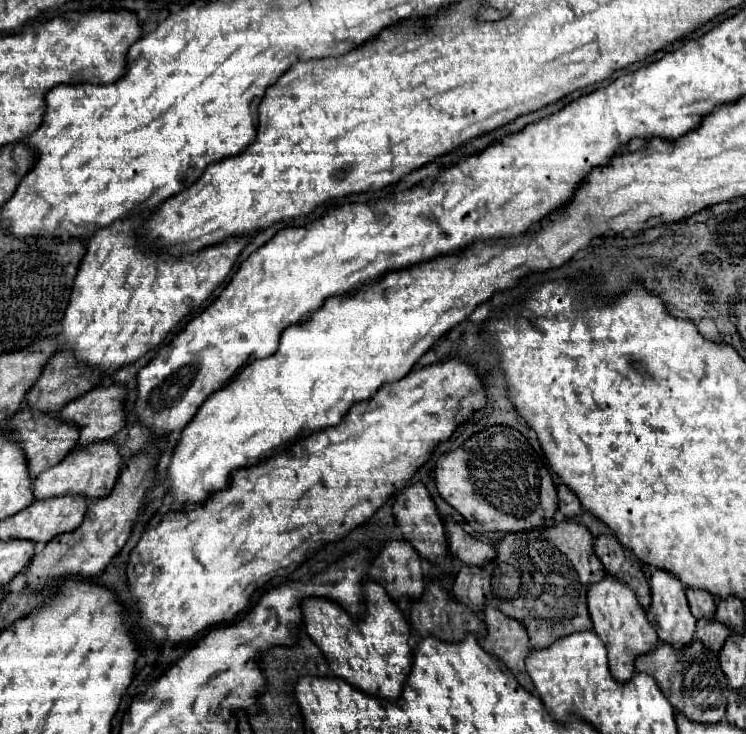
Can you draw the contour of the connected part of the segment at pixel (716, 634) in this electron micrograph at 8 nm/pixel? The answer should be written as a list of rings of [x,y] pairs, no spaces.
[[[700,619],[698,627],[696,627],[696,639],[700,643],[704,643],[704,647],[720,651],[724,641],[730,637],[730,629],[718,621],[708,621],[708,619]]]

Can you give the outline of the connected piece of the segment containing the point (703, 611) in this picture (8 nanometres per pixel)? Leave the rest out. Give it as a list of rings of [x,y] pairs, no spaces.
[[[686,589],[686,597],[688,597],[688,603],[690,603],[692,615],[696,619],[700,619],[700,617],[714,619],[714,611],[716,611],[716,599],[714,599],[714,595],[710,595],[706,591]]]

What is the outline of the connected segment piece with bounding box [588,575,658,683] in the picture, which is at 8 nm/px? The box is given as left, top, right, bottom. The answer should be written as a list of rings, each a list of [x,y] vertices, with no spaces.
[[[606,575],[606,579],[602,579],[600,583],[594,583],[588,589],[588,609],[594,623],[594,631],[608,649],[612,677],[618,679],[620,683],[632,679],[636,657],[650,653],[652,649],[656,649],[656,643],[658,643],[656,629],[648,623],[646,611],[640,607],[636,595],[632,593],[632,589],[628,589],[628,585]]]

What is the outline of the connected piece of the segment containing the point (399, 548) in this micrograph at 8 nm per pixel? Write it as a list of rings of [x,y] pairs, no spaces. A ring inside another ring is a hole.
[[[388,541],[374,559],[370,579],[380,583],[394,603],[402,597],[420,599],[424,593],[420,557],[408,541]]]

